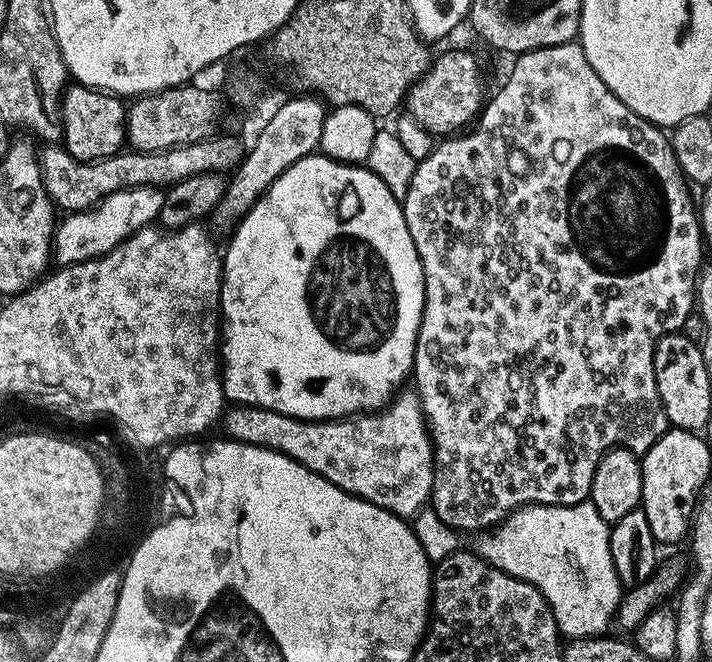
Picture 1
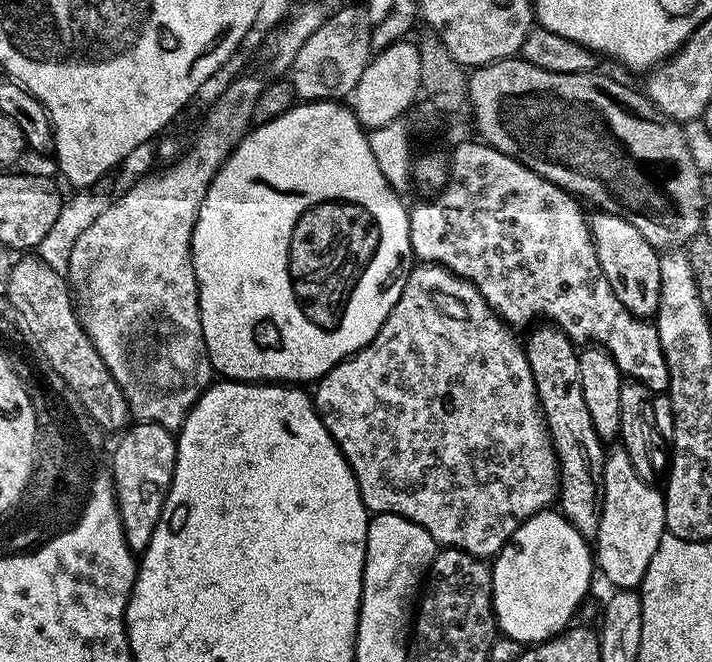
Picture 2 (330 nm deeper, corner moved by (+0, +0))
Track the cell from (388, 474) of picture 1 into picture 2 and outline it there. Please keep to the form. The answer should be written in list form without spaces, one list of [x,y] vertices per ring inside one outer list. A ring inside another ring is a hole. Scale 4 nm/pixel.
[[[421,263],[416,267],[409,271],[408,281],[404,284],[394,310],[390,310],[376,337],[319,380],[315,385],[314,403],[326,430],[346,458],[369,513],[398,514],[422,526],[422,530],[426,530],[426,534],[430,534],[437,545],[460,548],[471,556],[492,558],[504,549],[504,543],[511,538],[514,530],[518,530],[520,524],[529,520],[534,513],[545,511],[551,505],[548,503],[557,499],[560,469],[556,467],[556,452],[552,449],[552,439],[548,436],[548,425],[544,422],[528,354],[525,345],[516,341],[517,333],[496,315],[470,282],[438,264]]]

